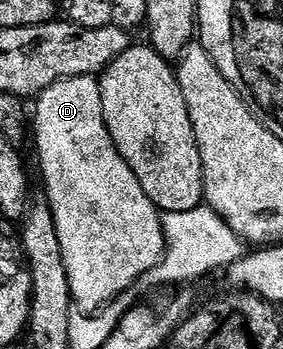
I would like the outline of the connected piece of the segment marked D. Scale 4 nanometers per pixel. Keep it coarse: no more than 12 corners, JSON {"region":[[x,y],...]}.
{"region":[[94,77],[36,97],[31,140],[69,295],[106,307],[165,255]]}

